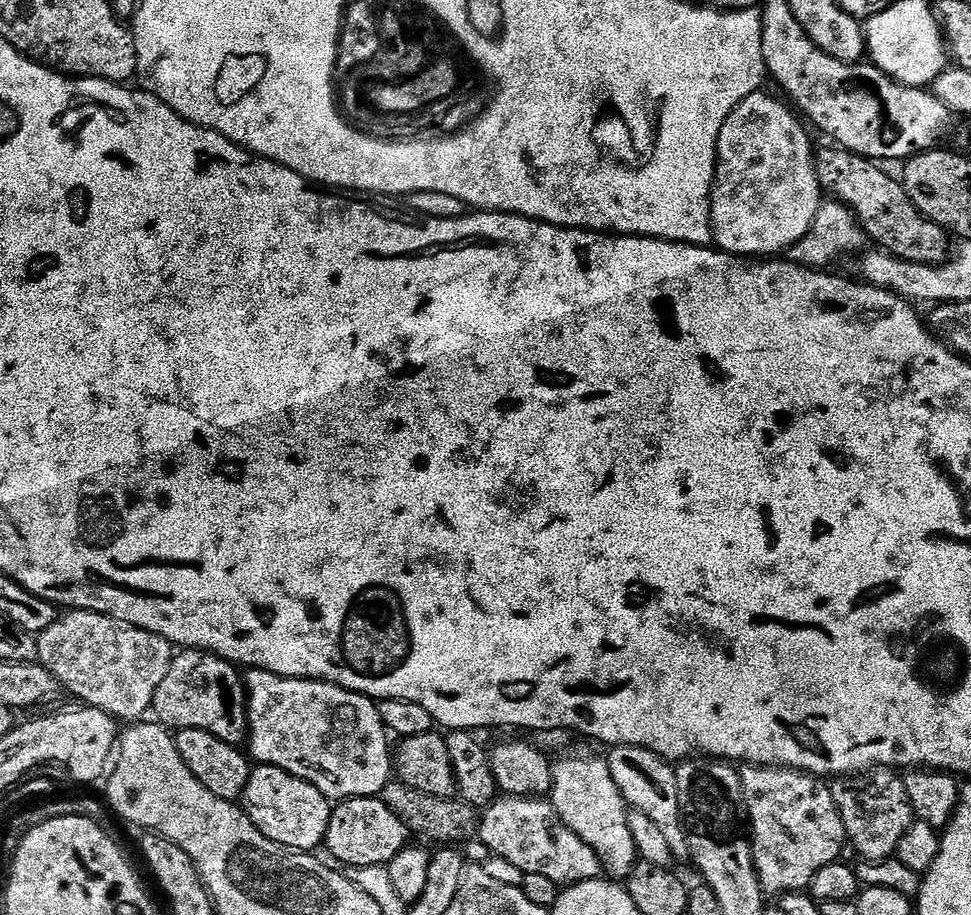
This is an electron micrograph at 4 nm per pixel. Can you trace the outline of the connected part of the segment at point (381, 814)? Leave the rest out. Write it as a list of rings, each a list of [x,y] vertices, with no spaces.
[[[358,796],[350,800],[341,800],[332,809],[328,833],[324,835],[324,844],[328,852],[337,860],[335,863],[348,868],[358,866],[386,866],[404,848],[409,847],[410,830],[386,806],[383,799],[371,796]]]

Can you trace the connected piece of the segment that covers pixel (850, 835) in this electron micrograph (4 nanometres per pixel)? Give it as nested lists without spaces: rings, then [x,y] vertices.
[[[873,768],[833,779],[830,787],[838,806],[838,814],[844,823],[847,843],[856,847],[857,857],[865,860],[895,857],[902,834],[906,834],[906,830],[914,822],[901,773],[891,768]]]

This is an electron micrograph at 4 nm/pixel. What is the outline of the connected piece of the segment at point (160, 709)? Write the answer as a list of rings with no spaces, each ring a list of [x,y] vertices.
[[[180,650],[172,657],[170,670],[154,694],[151,711],[155,719],[169,730],[193,728],[206,730],[222,742],[243,745],[250,733],[248,730],[248,694],[246,680],[241,669],[230,660],[223,660],[210,652]]]

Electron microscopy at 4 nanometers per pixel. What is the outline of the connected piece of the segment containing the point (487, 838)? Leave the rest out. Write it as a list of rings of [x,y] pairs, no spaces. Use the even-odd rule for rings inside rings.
[[[504,794],[493,800],[479,817],[478,840],[518,871],[541,876],[552,884],[581,884],[602,876],[598,854],[560,821],[560,815],[544,798]]]

